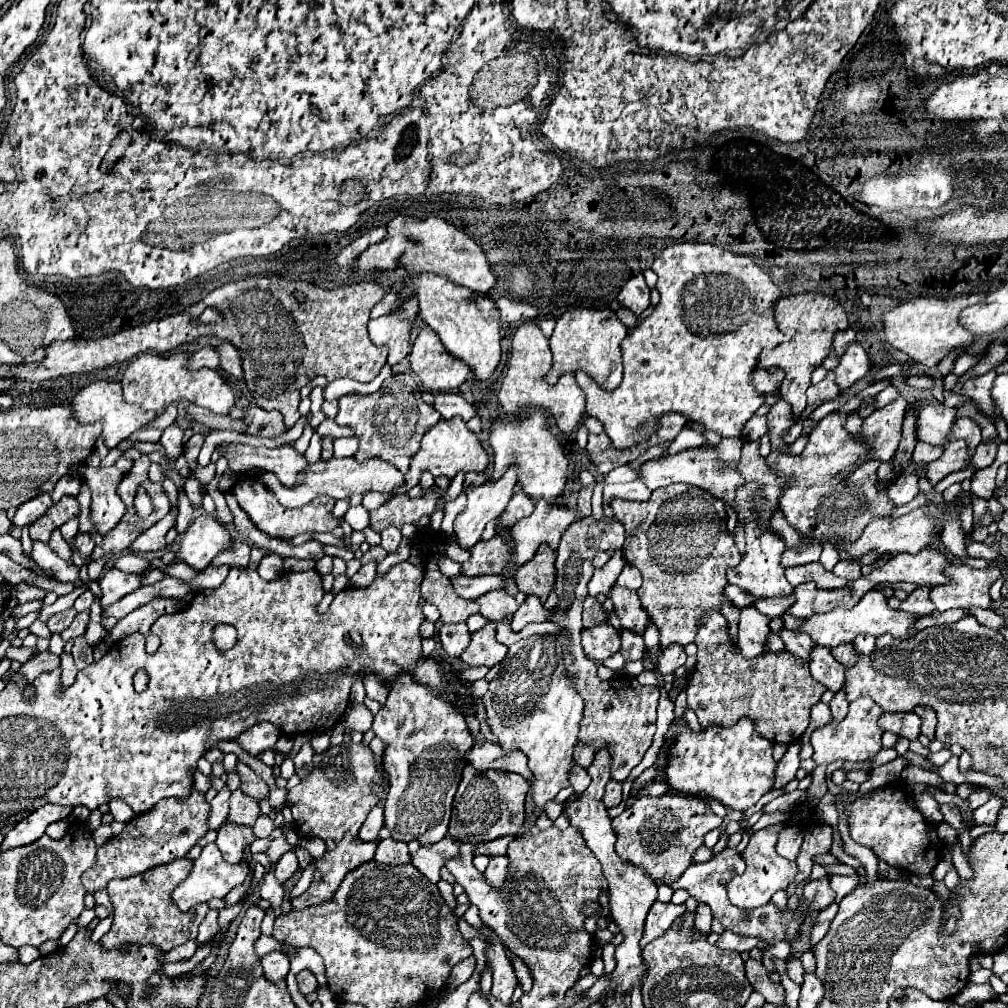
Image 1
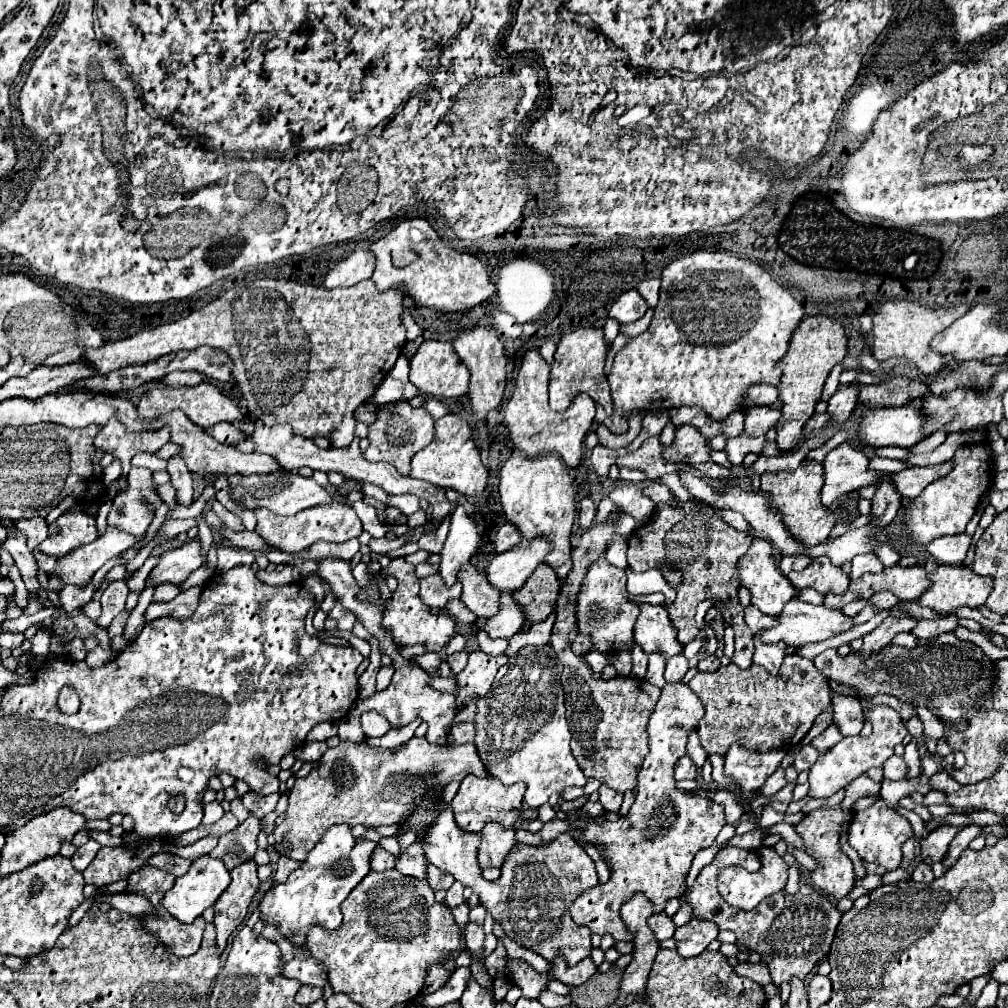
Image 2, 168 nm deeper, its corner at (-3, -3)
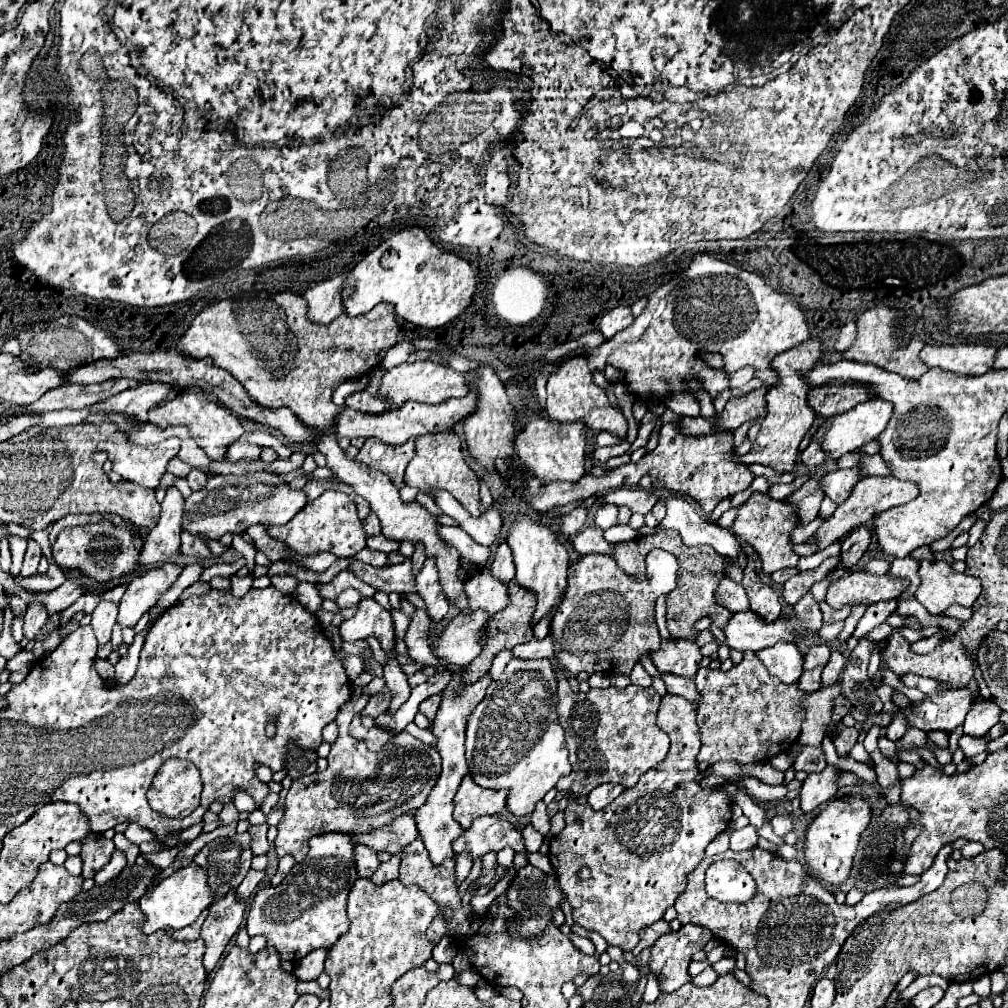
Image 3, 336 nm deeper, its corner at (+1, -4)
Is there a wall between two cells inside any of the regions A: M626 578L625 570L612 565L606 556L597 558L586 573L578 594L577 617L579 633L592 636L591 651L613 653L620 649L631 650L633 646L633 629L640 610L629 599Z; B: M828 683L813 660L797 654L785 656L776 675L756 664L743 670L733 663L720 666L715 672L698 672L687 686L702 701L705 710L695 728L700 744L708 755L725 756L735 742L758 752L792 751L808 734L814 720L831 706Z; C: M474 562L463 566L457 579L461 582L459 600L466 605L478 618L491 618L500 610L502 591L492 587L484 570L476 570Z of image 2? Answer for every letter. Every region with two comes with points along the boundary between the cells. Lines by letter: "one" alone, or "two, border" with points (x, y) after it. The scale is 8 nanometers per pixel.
A: one
B: one
C: one

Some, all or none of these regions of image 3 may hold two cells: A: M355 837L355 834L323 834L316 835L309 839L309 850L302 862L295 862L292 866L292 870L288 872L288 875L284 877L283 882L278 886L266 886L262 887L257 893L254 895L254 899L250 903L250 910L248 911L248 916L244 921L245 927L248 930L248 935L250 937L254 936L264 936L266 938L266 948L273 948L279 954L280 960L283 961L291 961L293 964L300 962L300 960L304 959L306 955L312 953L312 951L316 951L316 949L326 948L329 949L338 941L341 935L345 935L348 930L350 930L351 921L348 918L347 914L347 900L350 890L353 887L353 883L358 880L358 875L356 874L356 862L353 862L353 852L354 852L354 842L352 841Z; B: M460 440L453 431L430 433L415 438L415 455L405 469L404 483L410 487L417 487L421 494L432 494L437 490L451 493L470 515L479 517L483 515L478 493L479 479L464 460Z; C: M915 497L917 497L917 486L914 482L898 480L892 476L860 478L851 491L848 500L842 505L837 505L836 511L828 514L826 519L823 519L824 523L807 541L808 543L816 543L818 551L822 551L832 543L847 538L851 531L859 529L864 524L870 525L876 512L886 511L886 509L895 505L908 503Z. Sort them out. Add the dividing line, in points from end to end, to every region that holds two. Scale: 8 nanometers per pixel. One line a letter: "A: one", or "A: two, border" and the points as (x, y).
A: one
B: one
C: one

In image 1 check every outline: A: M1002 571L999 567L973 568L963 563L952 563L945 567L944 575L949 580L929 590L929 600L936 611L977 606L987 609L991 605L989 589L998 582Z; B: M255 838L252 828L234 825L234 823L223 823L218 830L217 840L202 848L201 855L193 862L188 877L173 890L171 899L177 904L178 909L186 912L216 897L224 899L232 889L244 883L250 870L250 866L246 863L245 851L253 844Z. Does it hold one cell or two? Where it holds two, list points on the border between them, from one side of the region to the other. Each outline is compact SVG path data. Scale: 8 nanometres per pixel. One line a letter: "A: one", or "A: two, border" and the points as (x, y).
A: one
B: two, border (214, 842), (221, 855), (228, 862), (245, 862)

